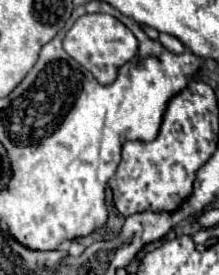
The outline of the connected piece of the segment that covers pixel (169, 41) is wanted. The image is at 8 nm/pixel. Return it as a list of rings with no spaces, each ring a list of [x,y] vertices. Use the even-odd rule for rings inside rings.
[[[159,34],[159,42],[161,42],[167,50],[171,50],[171,52],[175,52],[175,54],[181,54],[181,52],[185,50],[185,46],[183,46],[175,36],[171,36],[171,34]]]

